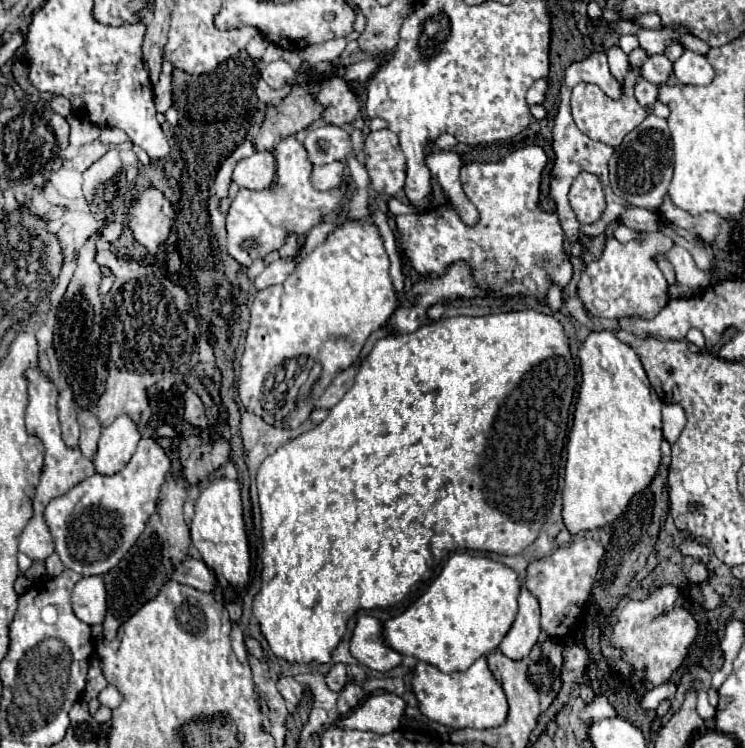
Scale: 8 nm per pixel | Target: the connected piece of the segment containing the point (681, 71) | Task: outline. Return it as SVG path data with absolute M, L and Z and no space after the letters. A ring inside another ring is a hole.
M684 51L684 55L674 63L674 75L684 85L708 85L714 79L714 69L704 55Z

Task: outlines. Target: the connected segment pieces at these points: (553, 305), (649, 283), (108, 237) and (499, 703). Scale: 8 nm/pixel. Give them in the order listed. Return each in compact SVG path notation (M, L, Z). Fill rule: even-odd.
M556 285L550 287L550 291L548 291L548 307L554 313L558 313L562 309L562 289L558 289Z
M660 231L640 233L638 239L620 243L618 239L608 239L600 259L590 261L578 281L578 297L586 311L594 317L624 319L624 317L656 317L664 305L670 301L668 283L658 269L656 257L662 257L674 243Z
M104 221L98 229L96 229L96 233L98 233L98 237L102 239L102 241L107 241L108 243L112 243L112 241L116 241L118 239L118 235L120 235L120 231L122 231L122 225L117 221Z
M480 657L470 669L458 671L458 673L442 673L434 665L420 661L414 667L412 687L418 697L420 711L432 721L448 725L452 729L498 727L506 721L506 715L508 715L508 703L506 703L504 691L494 679L494 675L490 673L484 657Z

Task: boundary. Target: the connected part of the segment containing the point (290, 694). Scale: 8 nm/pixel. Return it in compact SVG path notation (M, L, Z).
M282 677L278 681L278 689L282 693L282 697L286 699L286 705L290 711L296 711L296 705L302 701L304 697L304 689L300 687L298 681L294 681L292 677Z

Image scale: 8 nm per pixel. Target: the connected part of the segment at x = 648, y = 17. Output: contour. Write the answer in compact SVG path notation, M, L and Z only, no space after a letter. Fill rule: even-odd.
M646 13L636 19L636 25L642 29L658 29L658 23L660 23L658 13Z

